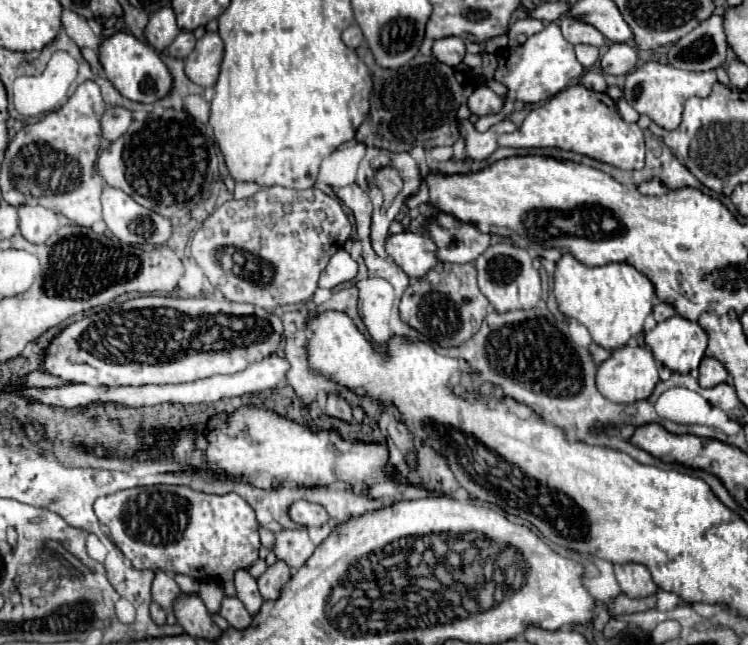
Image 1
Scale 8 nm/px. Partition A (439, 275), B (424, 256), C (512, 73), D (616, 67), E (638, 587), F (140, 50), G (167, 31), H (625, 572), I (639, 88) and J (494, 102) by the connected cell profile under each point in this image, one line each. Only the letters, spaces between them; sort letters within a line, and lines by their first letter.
A
B
C
D
E H
F
G
I
J

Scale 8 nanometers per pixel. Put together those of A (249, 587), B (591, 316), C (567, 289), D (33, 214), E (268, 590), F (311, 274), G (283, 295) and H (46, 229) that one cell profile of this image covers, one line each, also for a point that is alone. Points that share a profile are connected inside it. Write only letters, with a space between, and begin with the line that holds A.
A
B C
D H
E
F G

